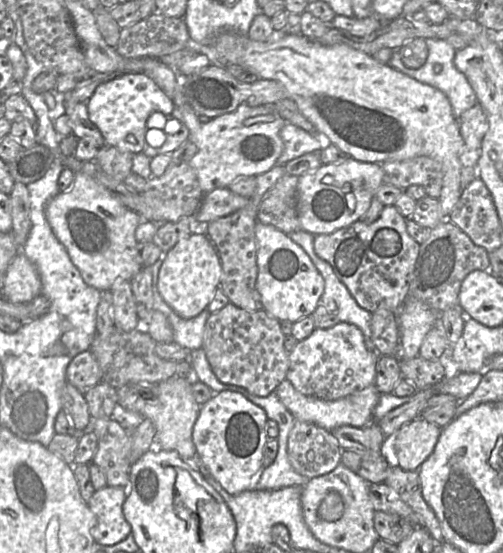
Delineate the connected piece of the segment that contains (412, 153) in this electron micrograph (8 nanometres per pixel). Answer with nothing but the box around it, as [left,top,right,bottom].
[210,30,464,220]

